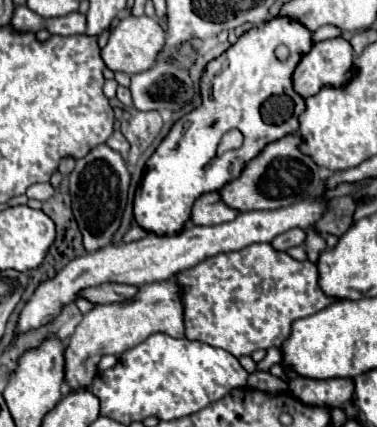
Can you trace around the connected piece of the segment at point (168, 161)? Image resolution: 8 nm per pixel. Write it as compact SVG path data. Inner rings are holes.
M272 17L244 31L230 49L206 65L200 77L200 107L180 117L146 161L144 177L134 195L134 217L140 227L158 235L182 231L200 195L222 189L268 143L298 129L304 99L294 91L292 73L312 45L312 31L306 31L302 23ZM230 129L238 129L244 135L244 143L240 149L218 153L218 143Z

